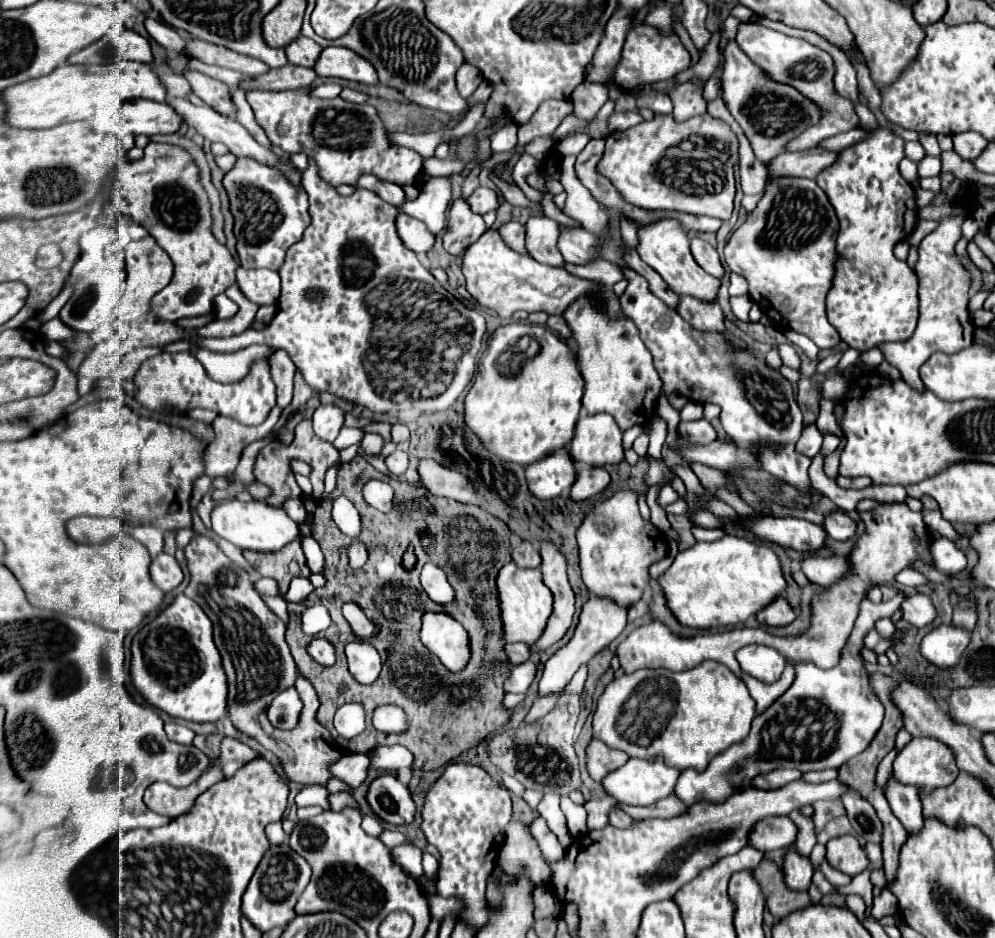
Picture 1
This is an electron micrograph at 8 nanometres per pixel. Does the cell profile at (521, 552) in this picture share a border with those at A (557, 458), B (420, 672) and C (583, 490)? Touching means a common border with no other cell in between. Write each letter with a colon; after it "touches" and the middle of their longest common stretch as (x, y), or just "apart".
A: apart
B: touches (510, 553)
C: apart

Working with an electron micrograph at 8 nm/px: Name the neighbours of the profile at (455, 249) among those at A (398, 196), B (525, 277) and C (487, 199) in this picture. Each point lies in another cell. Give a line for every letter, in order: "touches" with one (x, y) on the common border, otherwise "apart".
A: apart
B: touches (473, 242)
C: touches (471, 209)

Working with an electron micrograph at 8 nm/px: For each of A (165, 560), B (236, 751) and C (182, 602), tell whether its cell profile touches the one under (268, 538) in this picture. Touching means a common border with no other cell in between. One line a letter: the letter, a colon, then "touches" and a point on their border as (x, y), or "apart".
A: apart
B: apart
C: apart

